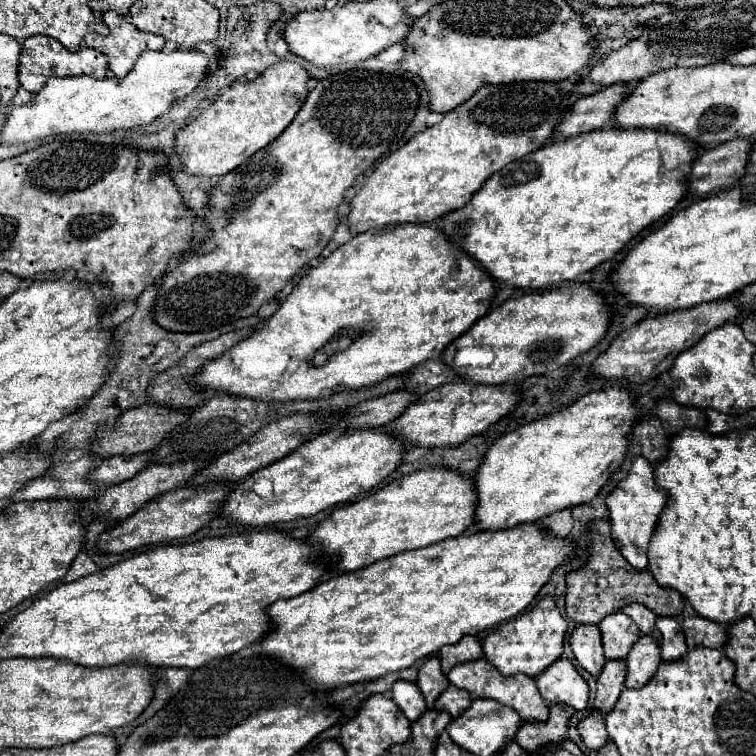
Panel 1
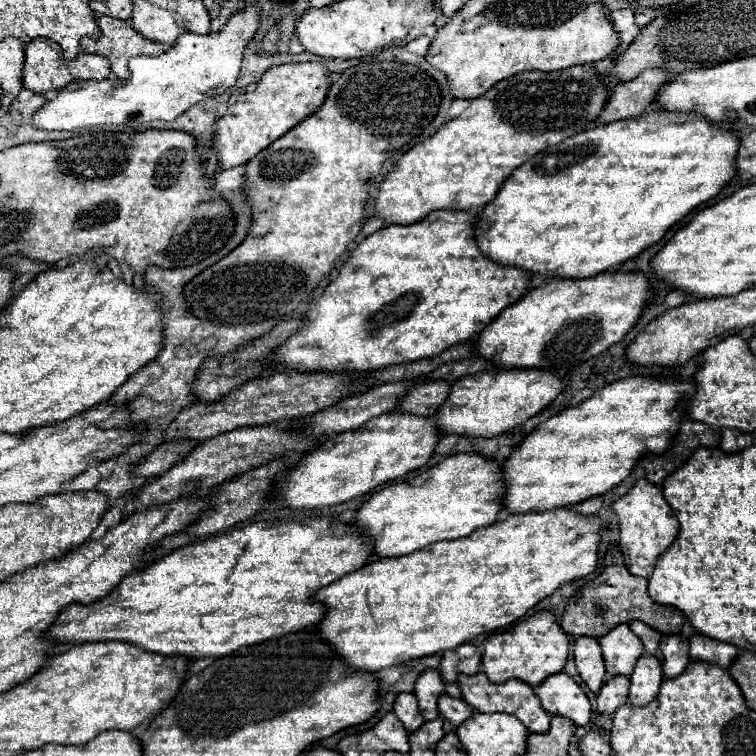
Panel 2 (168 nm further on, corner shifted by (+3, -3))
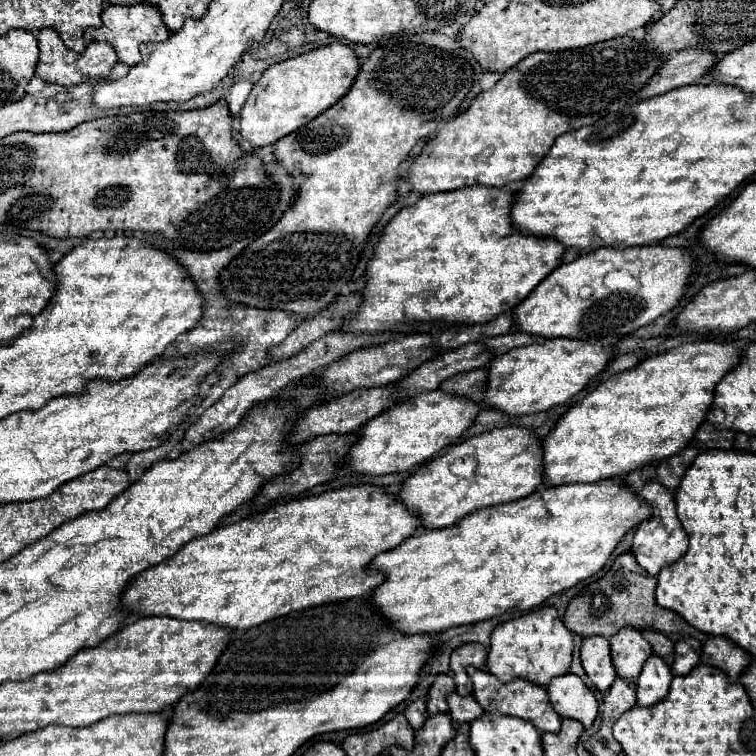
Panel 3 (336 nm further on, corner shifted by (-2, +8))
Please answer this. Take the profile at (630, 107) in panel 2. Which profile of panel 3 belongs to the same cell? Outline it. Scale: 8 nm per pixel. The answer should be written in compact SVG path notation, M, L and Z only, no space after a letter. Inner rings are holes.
M683 49L667 57L657 69L657 73L649 79L649 83L637 93L637 99L649 99L655 95L663 95L671 89L689 85L707 75L707 69L713 65L713 55L705 49Z

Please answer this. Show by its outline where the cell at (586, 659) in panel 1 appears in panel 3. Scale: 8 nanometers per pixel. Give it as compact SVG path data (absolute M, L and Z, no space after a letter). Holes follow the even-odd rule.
M593 635L583 639L581 663L585 673L589 675L589 679L599 691L607 691L617 679L617 673L609 655L609 641L605 637Z

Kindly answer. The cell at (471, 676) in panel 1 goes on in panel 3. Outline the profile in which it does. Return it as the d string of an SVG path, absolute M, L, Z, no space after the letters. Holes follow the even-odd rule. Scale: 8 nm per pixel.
M467 667L467 673L473 681L473 695L479 701L479 705L489 711L489 713L505 713L505 715L517 715L521 719L531 721L539 731L551 731L557 733L561 727L561 717L555 713L555 709L549 703L547 691L541 685L531 685L531 681L525 679L515 679L509 683L501 683L499 679L495 679L493 673L477 669L477 667Z

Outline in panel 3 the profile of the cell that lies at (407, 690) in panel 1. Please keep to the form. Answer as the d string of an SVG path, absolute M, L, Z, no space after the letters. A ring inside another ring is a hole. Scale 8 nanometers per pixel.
M419 697L419 699L411 701L405 709L405 717L407 717L407 721L413 729L419 729L423 725L423 721L429 717L427 707L425 707L425 697Z

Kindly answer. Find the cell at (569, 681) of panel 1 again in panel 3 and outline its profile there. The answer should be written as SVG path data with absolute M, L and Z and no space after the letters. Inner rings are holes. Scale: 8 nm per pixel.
M565 673L561 677L553 677L551 683L547 685L549 701L553 709L561 717L571 717L581 721L585 727L591 727L599 703L593 695L593 691L583 683L583 679L575 673Z

